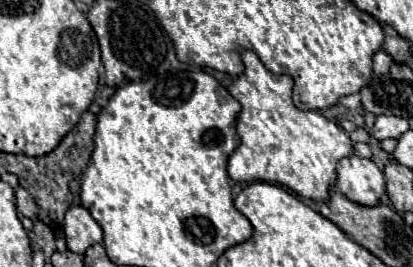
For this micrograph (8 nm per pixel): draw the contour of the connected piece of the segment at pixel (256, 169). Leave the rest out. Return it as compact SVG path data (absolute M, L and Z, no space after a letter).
M253 51L241 53L245 71L227 87L241 103L237 121L239 145L229 155L227 171L233 181L267 181L289 187L301 197L327 199L329 187L335 183L335 165L353 153L347 133L317 111L297 109L291 101L293 79L289 75L271 73Z

